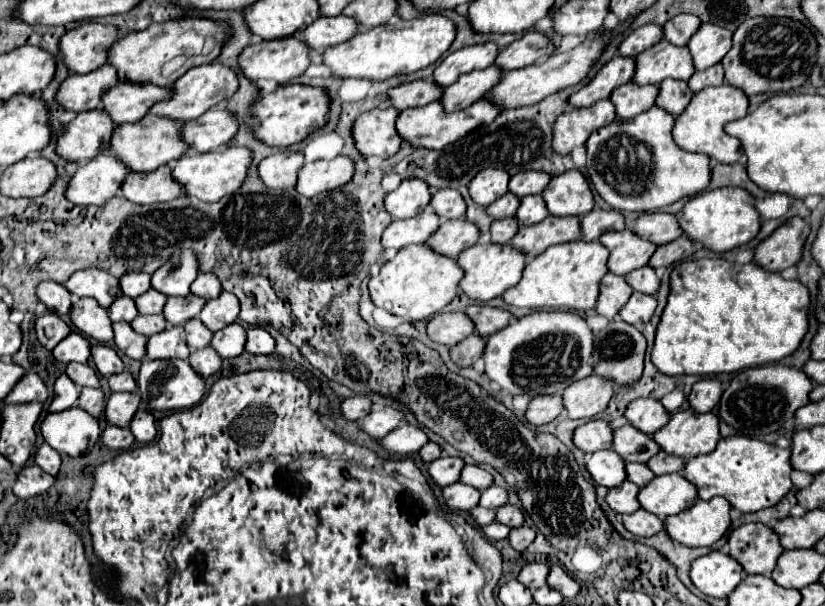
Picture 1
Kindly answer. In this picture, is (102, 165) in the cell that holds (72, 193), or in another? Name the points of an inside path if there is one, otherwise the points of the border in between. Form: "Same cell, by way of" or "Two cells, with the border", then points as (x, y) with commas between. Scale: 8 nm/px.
Same cell, by way of (82, 181)

